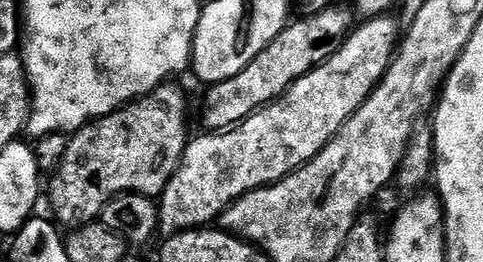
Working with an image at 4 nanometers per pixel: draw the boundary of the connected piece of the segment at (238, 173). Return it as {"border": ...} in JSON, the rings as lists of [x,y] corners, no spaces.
{"border":[[[395,16],[369,17],[360,24],[353,28],[351,35],[329,61],[302,75],[302,79],[295,81],[277,101],[272,101],[263,109],[257,109],[231,129],[204,131],[201,132],[201,137],[193,136],[189,140],[180,166],[158,198],[158,233],[159,236],[162,235],[161,238],[173,237],[175,233],[183,233],[185,229],[211,226],[215,222],[212,220],[215,217],[217,220],[239,197],[290,176],[307,161],[314,160],[336,138],[340,128],[360,110],[362,103],[366,103],[368,96],[376,89],[376,84],[386,75],[402,40],[402,26]]]}

